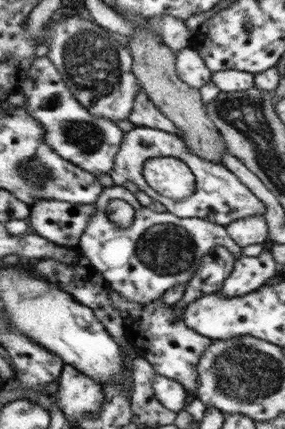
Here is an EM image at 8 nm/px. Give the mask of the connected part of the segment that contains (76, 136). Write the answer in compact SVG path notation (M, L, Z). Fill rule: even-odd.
M47 56L35 58L29 77L22 83L21 93L27 97L27 104L23 108L42 124L46 131L46 143L59 157L90 171L93 175L111 173L125 133L117 127L115 121L106 116L94 115L83 107L83 103L70 91L52 60Z

